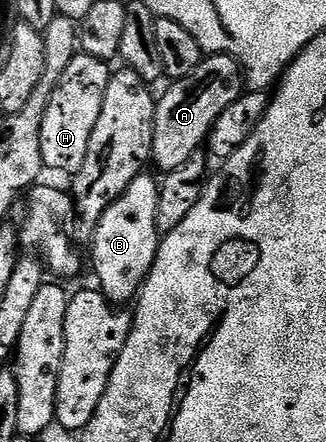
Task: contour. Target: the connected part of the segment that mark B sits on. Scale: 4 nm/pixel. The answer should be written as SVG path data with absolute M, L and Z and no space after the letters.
M150 174L133 178L133 182L129 182L129 190L125 190L125 194L121 194L121 198L117 198L117 202L113 202L113 206L109 206L109 210L105 210L105 214L101 214L101 222L90 241L92 244L89 260L90 263L91 260L95 263L95 276L99 279L98 291L102 292L116 306L127 306L127 303L130 305L138 297L159 253L161 243L161 233L157 226L159 186L160 181L154 180Z

